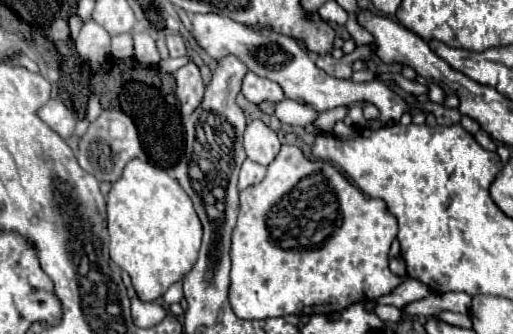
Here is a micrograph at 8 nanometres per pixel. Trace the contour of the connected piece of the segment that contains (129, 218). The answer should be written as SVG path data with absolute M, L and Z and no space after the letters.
M140 158L130 160L106 196L106 214L110 258L130 274L140 300L150 302L160 298L198 260L202 242L200 218L190 196L164 168Z

